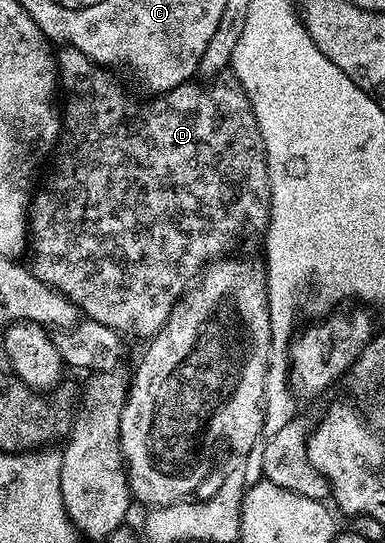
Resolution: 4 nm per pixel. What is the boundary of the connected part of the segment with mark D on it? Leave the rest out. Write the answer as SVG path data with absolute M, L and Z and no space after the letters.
M69 46L59 49L58 84L63 91L65 88L69 92L69 96L68 101L63 101L62 104L62 135L54 152L56 173L53 174L48 188L41 187L32 197L28 226L30 252L36 257L33 258L32 264L30 263L30 270L42 282L58 289L67 300L74 301L77 309L87 319L102 322L102 326L110 326L121 334L129 332L132 336L151 338L159 334L164 323L168 321L172 308L212 261L227 257L236 250L240 239L251 228L267 229L270 210L268 163L254 110L250 106L244 87L236 81L235 76L221 74L207 82L200 82L204 84L179 84L174 90L153 95L152 101L140 101L124 89L123 82L112 72L115 71L94 63L86 54L82 54L82 50Z

